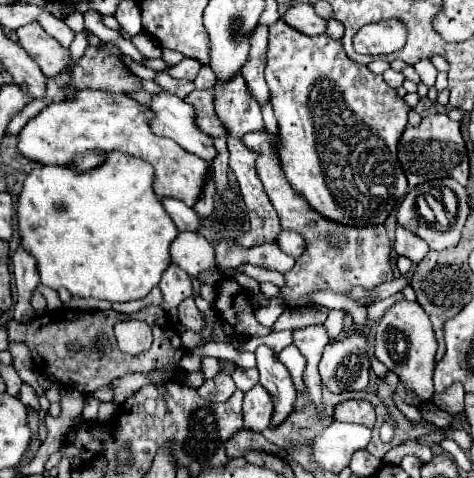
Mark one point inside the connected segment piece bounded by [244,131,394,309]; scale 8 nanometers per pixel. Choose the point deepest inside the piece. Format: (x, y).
(338, 257)

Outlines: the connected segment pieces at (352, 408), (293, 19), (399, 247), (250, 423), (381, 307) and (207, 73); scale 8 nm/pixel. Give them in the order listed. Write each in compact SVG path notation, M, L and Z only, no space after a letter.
M344 401L344 403L336 405L334 419L374 427L376 415L374 415L374 409L372 409L372 405L368 401Z
M294 3L286 9L282 19L304 35L320 35L326 31L326 21L314 13L310 3Z
M396 225L394 249L398 255L404 255L410 261L418 263L426 255L428 245L426 245L426 241L420 241L420 237L416 233L410 233L410 229L402 229L402 225Z
M254 385L244 395L244 427L252 431L262 431L270 425L270 417L274 415L274 405L270 401L270 393L262 389L262 385Z
M398 292L388 299L376 302L367 308L368 319L373 321L379 320L387 309L402 299L404 299L402 292Z
M204 65L198 73L198 77L194 79L194 85L196 89L212 89L216 85L216 75L214 71L210 69L210 65Z

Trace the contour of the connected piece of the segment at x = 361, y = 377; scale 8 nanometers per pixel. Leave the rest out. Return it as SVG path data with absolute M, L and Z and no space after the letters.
M364 333L346 335L342 341L328 343L320 361L320 377L322 385L328 387L332 393L344 391L364 391L370 381L370 363L368 363L368 345Z

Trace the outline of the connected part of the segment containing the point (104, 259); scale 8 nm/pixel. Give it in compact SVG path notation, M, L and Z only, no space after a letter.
M112 151L92 171L76 171L66 165L44 165L32 170L23 182L16 205L16 231L20 245L36 257L40 283L50 289L68 289L76 297L106 301L142 299L158 285L162 271L170 265L168 247L178 229L162 209L152 189L154 169L136 157Z

